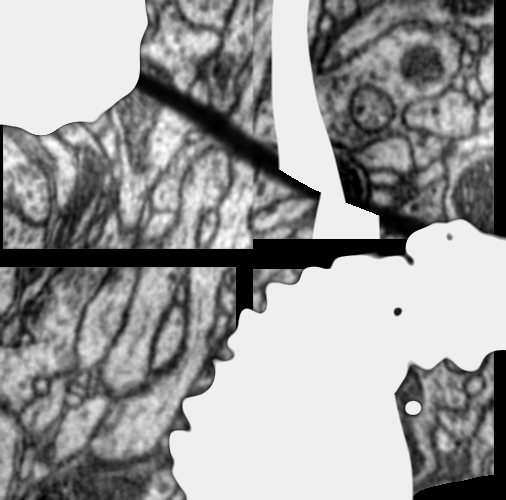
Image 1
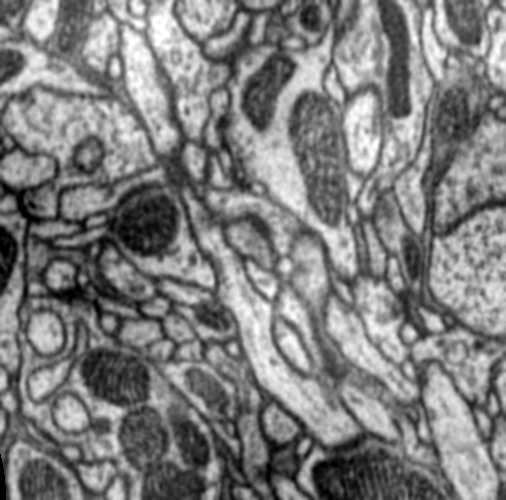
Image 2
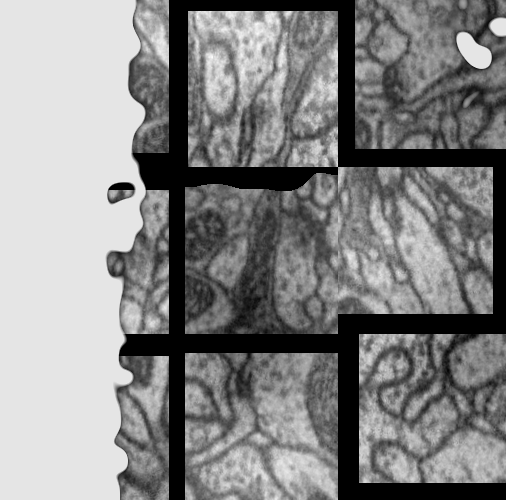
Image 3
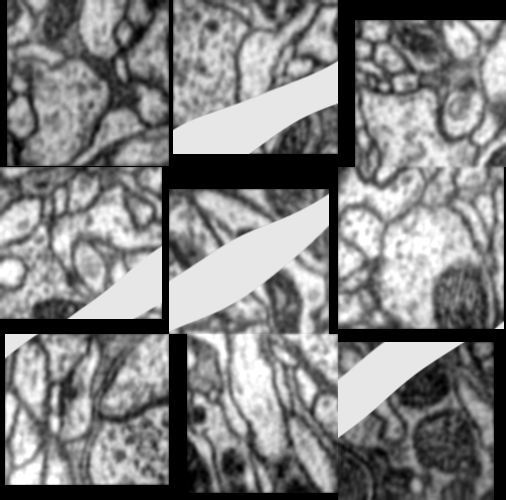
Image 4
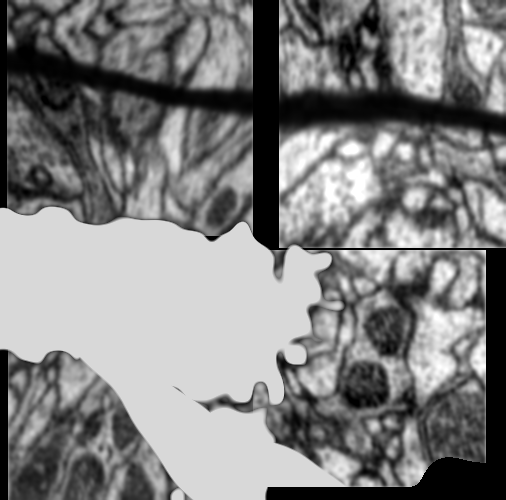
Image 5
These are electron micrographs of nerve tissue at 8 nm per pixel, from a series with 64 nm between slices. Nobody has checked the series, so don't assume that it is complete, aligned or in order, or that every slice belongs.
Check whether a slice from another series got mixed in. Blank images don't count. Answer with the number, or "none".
none

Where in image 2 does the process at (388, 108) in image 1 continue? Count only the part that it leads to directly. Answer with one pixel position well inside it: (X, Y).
(90, 154)

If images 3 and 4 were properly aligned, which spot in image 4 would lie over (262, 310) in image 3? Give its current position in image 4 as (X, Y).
(70, 31)

